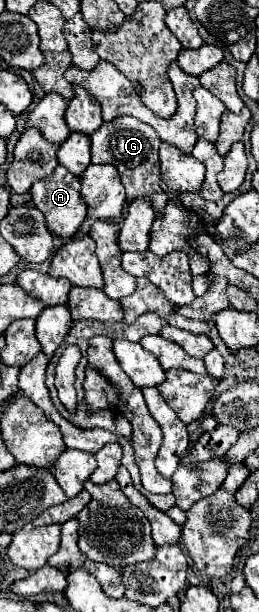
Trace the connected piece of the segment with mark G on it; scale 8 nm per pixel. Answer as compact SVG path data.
M123 115L115 121L103 123L93 135L91 135L91 161L93 163L109 163L119 169L121 183L127 191L127 199L133 201L141 195L149 195L153 201L155 215L161 215L161 209L165 207L169 195L161 189L161 175L159 175L159 145L161 139L157 137L155 129L151 125L141 123L135 117Z

